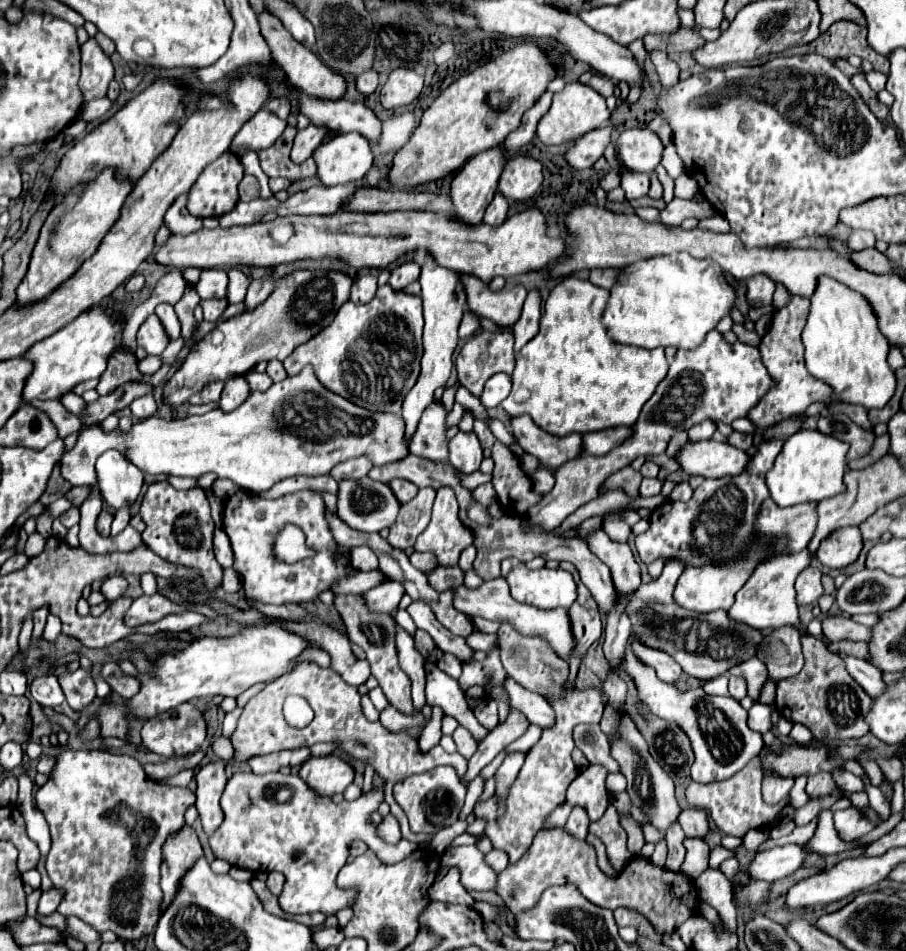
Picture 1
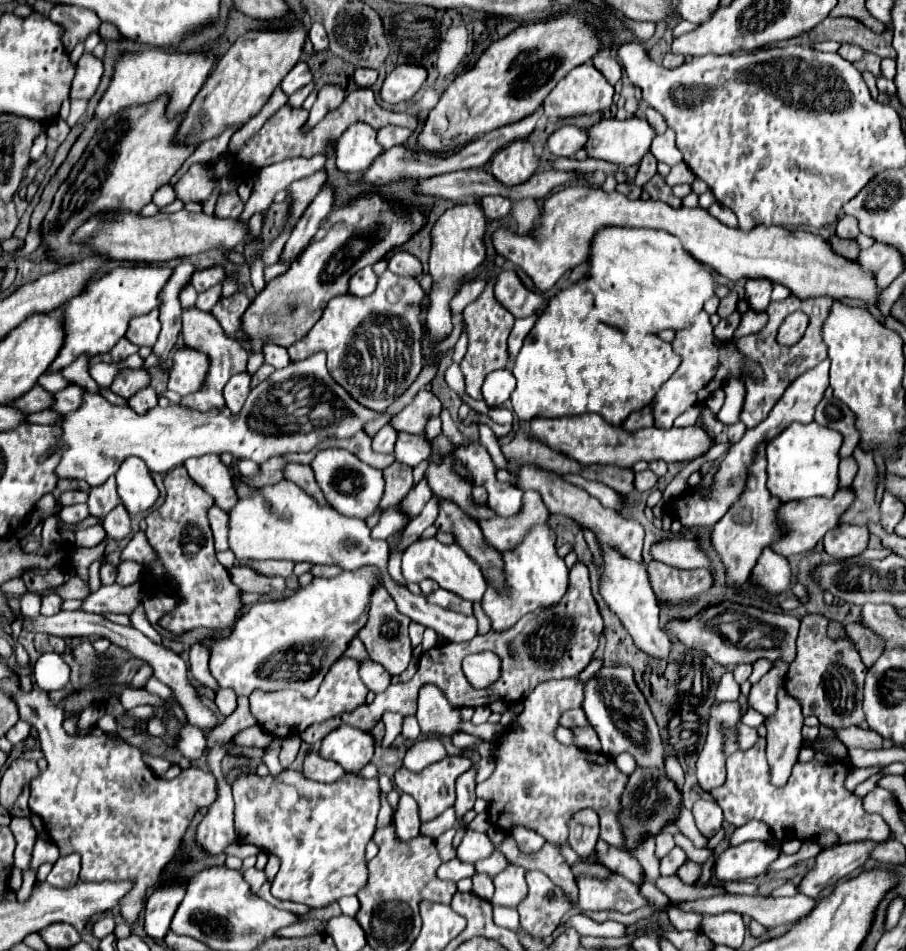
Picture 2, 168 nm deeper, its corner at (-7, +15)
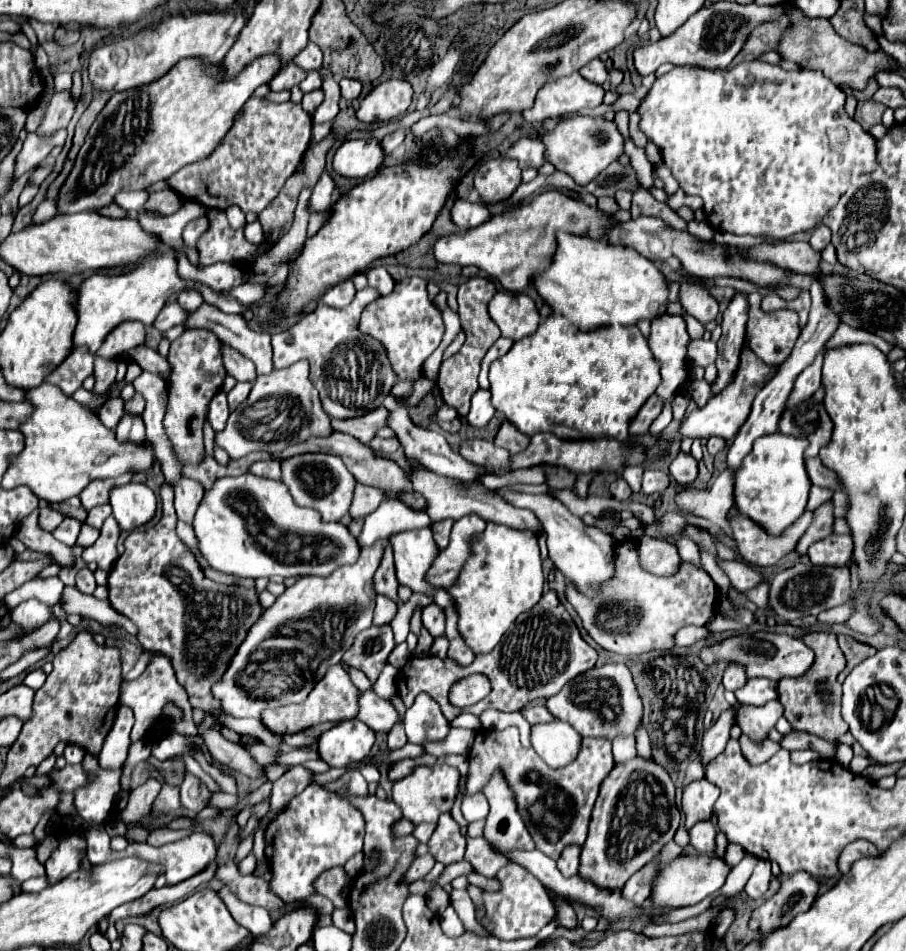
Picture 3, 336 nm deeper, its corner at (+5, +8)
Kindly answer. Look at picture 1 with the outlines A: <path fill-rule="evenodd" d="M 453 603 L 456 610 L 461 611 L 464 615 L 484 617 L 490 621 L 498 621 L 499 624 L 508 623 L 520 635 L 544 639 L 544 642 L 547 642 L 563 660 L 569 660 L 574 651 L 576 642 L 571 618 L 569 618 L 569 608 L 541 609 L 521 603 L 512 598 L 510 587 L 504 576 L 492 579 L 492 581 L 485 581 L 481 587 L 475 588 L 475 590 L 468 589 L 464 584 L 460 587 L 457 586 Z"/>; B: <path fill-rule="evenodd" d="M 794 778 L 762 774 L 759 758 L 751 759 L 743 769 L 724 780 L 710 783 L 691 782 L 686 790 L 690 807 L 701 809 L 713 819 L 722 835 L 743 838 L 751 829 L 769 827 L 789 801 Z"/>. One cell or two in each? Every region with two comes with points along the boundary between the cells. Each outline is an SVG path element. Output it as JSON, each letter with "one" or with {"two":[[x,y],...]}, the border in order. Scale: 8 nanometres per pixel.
{"A":"one","B":{"two":[[763,775],[761,777],[761,798],[770,805],[782,801],[786,802]]}}

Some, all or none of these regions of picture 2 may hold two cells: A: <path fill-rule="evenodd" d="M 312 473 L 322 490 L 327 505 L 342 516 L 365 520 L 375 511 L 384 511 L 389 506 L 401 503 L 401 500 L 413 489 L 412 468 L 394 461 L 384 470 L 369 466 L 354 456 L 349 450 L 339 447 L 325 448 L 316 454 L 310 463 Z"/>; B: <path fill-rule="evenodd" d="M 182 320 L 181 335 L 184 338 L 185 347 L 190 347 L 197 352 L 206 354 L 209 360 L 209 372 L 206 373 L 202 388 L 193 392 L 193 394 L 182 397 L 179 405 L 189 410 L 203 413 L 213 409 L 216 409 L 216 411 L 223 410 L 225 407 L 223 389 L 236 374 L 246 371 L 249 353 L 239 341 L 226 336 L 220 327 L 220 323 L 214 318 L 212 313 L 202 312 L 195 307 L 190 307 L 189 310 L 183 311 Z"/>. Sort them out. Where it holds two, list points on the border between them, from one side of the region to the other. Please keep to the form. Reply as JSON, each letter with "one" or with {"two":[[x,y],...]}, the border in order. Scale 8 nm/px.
{"A":{"two":[[381,470],[384,487],[377,504],[379,508]]},"B":"one"}

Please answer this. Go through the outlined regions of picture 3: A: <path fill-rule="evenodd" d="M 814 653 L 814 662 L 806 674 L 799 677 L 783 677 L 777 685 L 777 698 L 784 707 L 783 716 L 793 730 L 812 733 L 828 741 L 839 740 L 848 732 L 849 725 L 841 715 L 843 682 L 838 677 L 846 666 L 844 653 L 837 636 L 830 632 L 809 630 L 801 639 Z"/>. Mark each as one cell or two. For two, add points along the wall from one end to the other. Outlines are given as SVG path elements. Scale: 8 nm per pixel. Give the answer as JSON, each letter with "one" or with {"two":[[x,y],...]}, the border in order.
{"A":"one"}

